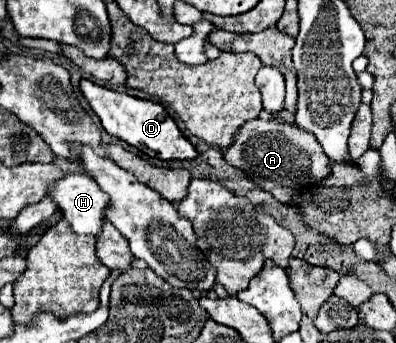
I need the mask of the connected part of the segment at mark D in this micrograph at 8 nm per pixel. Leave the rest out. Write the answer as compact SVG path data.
M85 78L79 82L79 88L87 98L89 106L93 108L93 112L99 116L107 134L121 138L127 144L135 146L137 150L145 152L147 156L159 158L159 160L189 160L197 156L197 150L193 148L193 144L181 134L175 120L167 114L167 110L161 104L97 86Z

